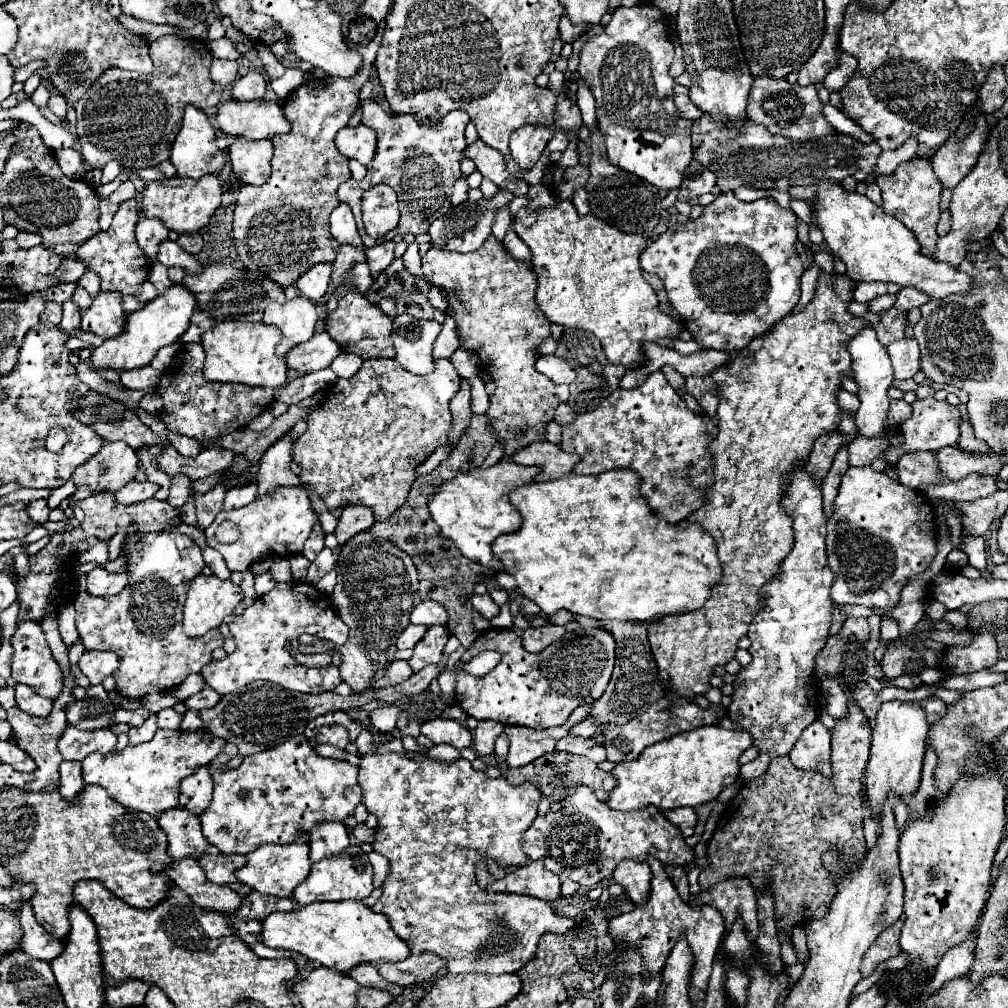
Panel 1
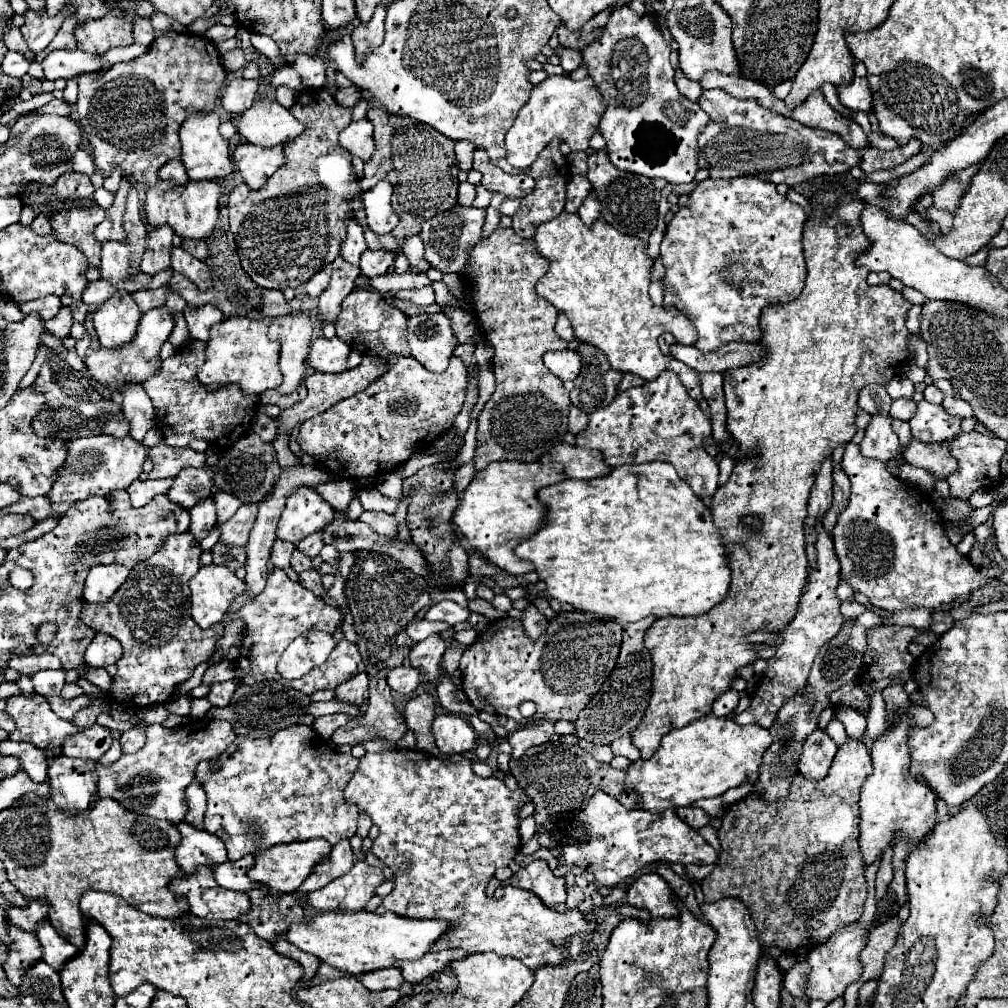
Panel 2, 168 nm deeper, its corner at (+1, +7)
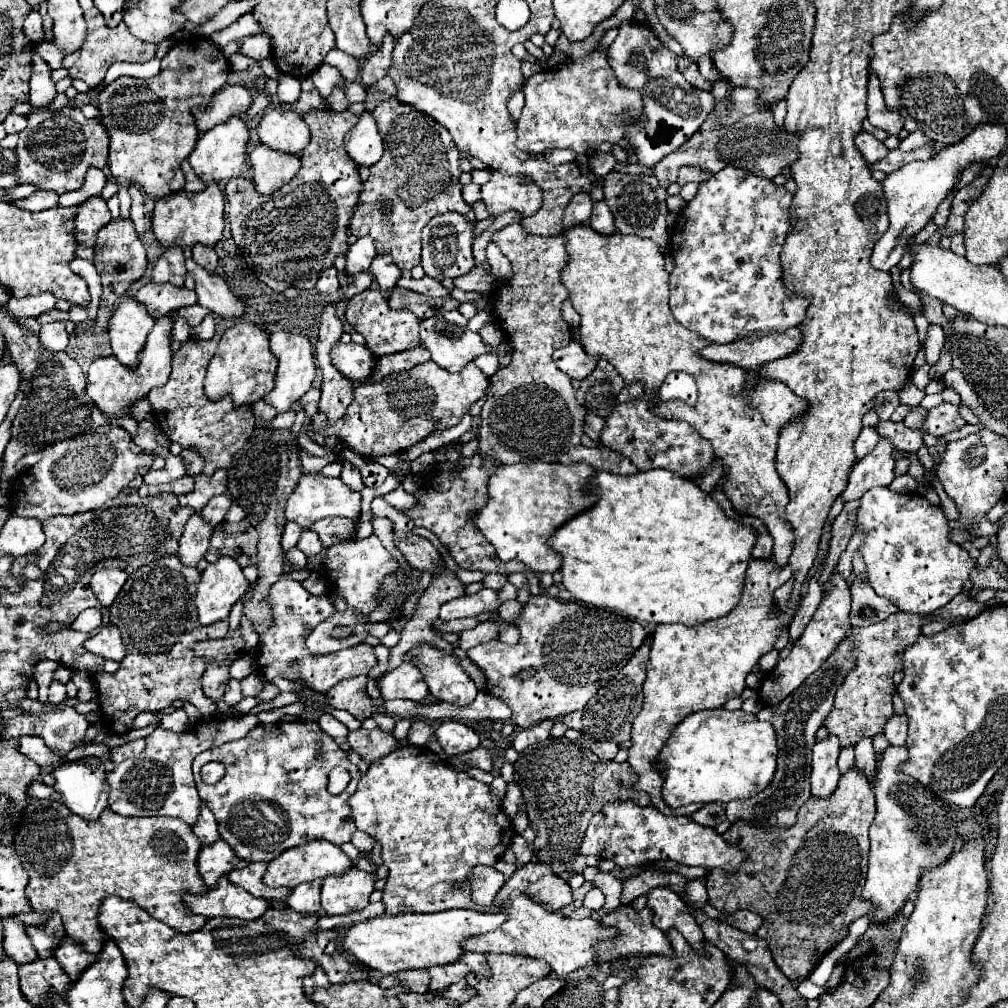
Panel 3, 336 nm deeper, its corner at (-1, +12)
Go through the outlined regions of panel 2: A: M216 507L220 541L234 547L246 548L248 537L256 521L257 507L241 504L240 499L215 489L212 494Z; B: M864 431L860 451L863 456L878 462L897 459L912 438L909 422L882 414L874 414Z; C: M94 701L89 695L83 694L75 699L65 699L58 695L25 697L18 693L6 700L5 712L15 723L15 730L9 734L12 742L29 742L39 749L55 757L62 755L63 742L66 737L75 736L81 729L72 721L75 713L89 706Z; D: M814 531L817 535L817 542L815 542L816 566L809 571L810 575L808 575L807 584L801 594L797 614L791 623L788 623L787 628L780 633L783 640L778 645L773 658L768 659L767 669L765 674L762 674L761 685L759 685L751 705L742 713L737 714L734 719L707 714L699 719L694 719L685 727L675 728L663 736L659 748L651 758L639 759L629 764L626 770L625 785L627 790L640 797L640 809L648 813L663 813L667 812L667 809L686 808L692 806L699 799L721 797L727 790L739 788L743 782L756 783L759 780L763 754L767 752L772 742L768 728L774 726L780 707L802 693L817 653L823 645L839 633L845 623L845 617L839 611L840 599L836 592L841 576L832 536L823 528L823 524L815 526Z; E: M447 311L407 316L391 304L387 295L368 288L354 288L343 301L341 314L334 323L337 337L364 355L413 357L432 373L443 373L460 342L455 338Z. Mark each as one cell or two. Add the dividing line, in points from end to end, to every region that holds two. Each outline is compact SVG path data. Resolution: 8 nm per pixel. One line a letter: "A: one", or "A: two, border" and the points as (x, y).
A: two, border (241, 504), (228, 519), (217, 524)
B: two, border (892, 418), (890, 426), (902, 447)
C: two, border (46, 696), (46, 702), (59, 716), (71, 720)
D: two, border (734, 719), (738, 723), (753, 723), (767, 728)
E: two, border (408, 317), (406, 320), (406, 339), (411, 355)

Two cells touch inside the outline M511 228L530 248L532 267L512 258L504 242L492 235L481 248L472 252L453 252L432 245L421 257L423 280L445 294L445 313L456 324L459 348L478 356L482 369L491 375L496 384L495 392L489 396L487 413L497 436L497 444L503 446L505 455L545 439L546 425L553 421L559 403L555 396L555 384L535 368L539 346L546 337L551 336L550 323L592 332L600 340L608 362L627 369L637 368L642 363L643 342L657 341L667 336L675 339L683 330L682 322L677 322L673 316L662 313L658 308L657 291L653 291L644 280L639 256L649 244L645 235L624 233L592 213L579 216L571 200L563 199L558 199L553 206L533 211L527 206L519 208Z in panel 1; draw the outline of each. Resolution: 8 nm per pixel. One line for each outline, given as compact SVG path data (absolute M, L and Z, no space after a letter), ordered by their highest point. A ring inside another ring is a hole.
M558 199L556 204L553 204L553 206L537 208L533 211L527 208L527 206L519 208L518 212L515 212L511 228L516 232L518 238L520 238L520 240L530 248L530 253L532 253L531 269L533 269L538 282L535 300L540 311L544 313L544 316L546 316L550 323L562 325L563 327L583 328L587 332L592 332L592 334L600 340L600 344L602 345L606 358L610 364L622 365L627 369L637 368L637 365L641 364L643 360L641 353L641 345L643 342L657 341L659 338L665 338L667 336L675 339L678 337L681 330L683 330L682 322L677 322L673 316L662 313L658 308L659 301L656 295L657 291L653 291L650 287L651 285L644 280L642 267L639 263L639 256L642 253L642 250L646 248L646 245L649 244L645 235L638 233L624 233L621 230L618 230L615 226L607 224L607 222L604 222L601 218L594 216L592 213L579 216L576 207L574 207L571 200L563 199Z
M492 235L481 248L467 253L448 251L432 245L421 257L421 262L423 280L445 294L445 313L456 324L459 348L478 356L482 369L491 375L496 384L495 392L489 396L487 413L497 436L497 444L503 446L505 455L511 455L527 444L545 439L546 425L553 421L559 400L555 396L555 384L535 368L539 346L551 333L549 320L536 304L538 282L533 269L512 258L504 242L496 240Z

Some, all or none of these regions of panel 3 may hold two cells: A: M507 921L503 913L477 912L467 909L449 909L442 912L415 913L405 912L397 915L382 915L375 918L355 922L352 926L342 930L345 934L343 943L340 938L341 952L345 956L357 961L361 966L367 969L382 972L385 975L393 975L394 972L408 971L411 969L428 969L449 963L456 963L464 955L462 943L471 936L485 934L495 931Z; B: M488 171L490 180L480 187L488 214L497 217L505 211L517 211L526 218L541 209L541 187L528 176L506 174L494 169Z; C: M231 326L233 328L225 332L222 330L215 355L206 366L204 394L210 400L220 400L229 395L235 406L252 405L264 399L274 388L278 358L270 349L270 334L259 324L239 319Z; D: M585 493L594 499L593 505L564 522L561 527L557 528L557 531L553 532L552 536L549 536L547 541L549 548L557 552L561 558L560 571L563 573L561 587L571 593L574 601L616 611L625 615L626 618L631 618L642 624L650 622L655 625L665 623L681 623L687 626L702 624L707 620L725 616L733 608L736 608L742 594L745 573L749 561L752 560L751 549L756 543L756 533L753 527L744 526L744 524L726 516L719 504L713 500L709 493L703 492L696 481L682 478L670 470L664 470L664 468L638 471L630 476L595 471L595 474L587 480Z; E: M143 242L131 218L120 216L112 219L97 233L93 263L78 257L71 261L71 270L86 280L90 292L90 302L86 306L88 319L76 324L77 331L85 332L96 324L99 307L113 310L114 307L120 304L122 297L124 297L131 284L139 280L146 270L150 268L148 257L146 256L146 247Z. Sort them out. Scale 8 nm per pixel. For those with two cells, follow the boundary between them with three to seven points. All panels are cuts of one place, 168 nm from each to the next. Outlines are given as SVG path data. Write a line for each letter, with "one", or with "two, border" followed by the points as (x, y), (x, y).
A: one
B: one
C: one
D: one
E: two, border (93, 263), (101, 283), (100, 306)

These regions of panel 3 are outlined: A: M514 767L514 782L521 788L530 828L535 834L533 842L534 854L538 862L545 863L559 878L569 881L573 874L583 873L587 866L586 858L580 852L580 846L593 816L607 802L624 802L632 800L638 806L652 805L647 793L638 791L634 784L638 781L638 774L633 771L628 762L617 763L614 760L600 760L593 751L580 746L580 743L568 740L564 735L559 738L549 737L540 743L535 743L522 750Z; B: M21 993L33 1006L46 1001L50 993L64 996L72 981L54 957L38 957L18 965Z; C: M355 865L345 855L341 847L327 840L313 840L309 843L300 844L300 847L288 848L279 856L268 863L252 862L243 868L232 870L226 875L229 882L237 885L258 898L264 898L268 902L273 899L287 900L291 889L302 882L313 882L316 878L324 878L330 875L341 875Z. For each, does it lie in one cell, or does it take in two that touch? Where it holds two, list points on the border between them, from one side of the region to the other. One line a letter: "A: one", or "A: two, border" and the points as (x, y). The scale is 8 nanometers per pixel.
A: one
B: one
C: two, border (266, 863), (261, 880), (270, 886), (285, 886), (290, 889)

